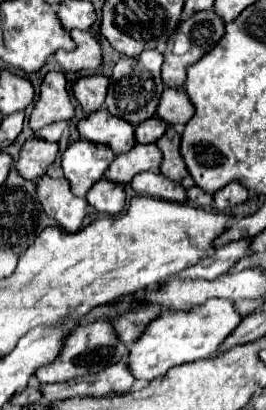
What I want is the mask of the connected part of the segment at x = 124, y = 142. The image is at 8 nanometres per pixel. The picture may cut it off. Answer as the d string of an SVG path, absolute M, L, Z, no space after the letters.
M107 109L93 111L79 119L77 131L81 139L109 145L115 155L127 153L135 145L133 127L125 119L111 115Z

